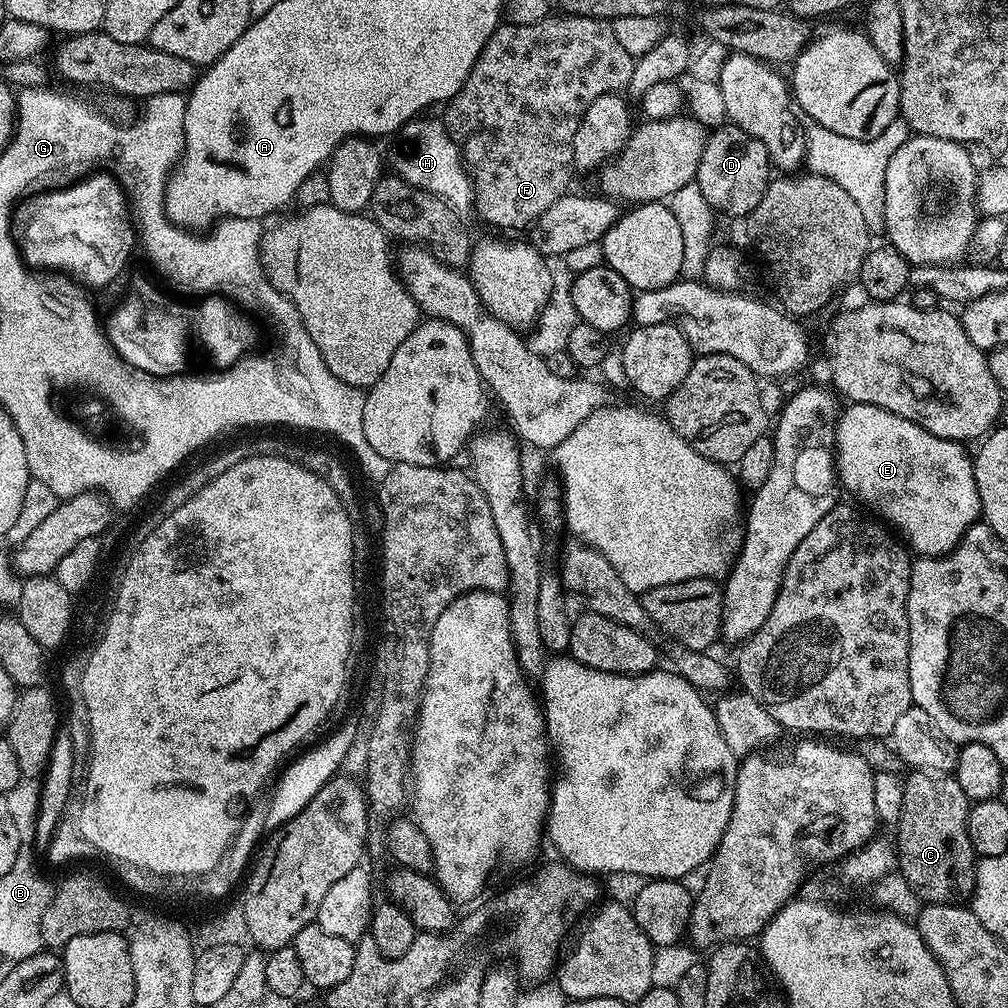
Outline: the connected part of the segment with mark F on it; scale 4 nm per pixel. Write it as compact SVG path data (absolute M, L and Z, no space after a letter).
M553 14L542 22L534 22L530 26L521 24L501 23L495 34L486 42L486 46L481 50L480 57L474 62L470 70L468 80L458 90L458 94L447 101L442 119L447 125L451 137L459 144L460 151L463 153L463 161L470 173L471 181L475 187L474 208L480 211L482 219L493 224L496 228L524 228L536 223L536 219L558 198L562 198L569 191L568 183L572 180L574 173L574 133L577 132L582 118L586 114L586 106L594 102L594 98L602 98L602 94L607 92L623 93L628 87L630 78L634 74L636 60L626 54L626 50L614 38L614 30L611 23L606 20L599 20L593 16L569 16L567 14Z

